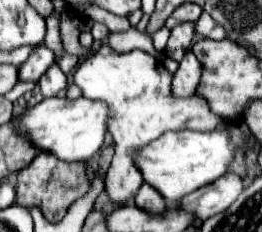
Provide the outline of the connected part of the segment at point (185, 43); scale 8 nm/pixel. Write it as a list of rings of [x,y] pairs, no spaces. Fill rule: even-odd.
[[[183,22],[183,24],[175,26],[169,36],[169,52],[165,50],[165,54],[179,62],[183,58],[183,54],[189,50],[193,36],[195,36],[195,22]]]

